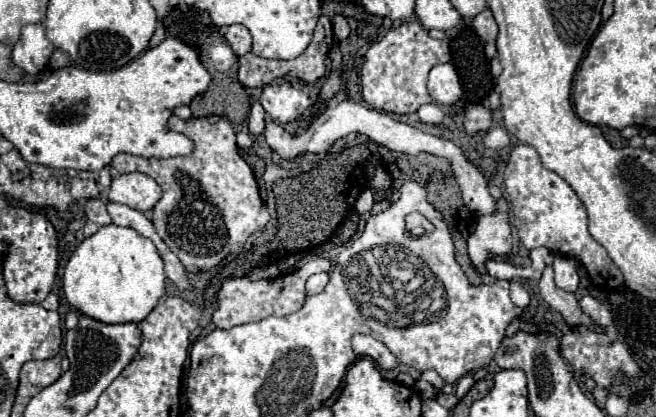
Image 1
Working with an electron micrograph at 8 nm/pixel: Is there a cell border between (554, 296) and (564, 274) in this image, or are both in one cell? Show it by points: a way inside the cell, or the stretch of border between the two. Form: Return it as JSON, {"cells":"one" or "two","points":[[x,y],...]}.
{"cells":"two","points":[[552,266],[556,285],[560,287],[560,289],[563,289],[564,291],[569,291],[570,293],[574,294]]}

